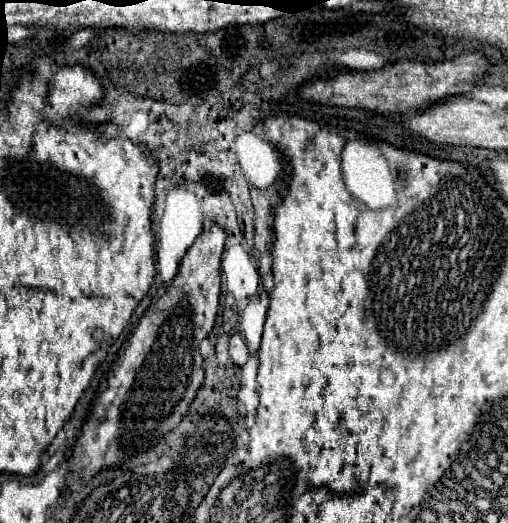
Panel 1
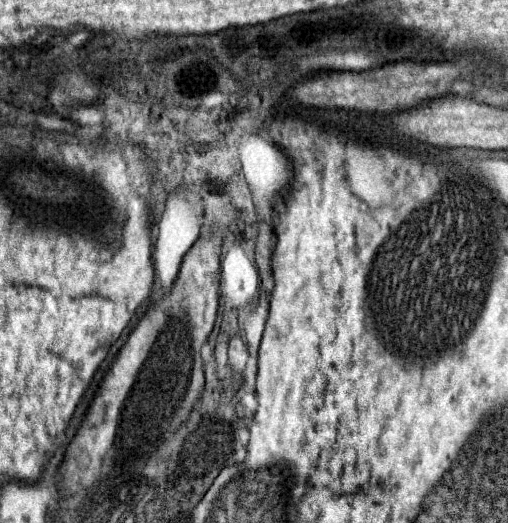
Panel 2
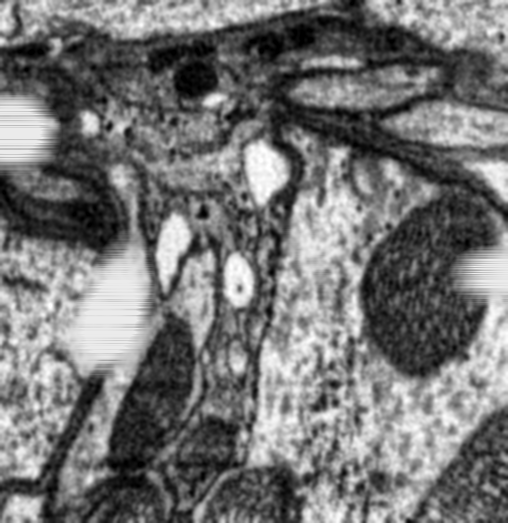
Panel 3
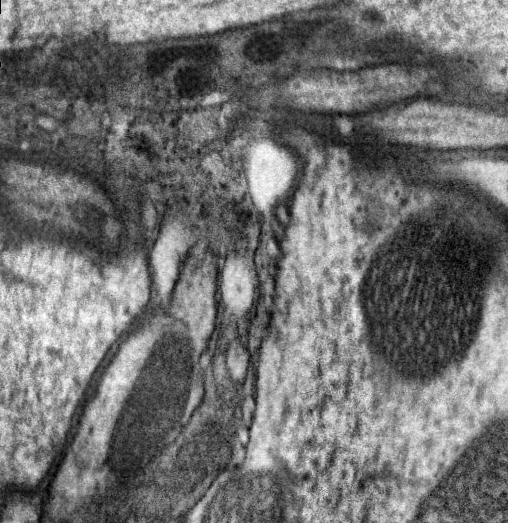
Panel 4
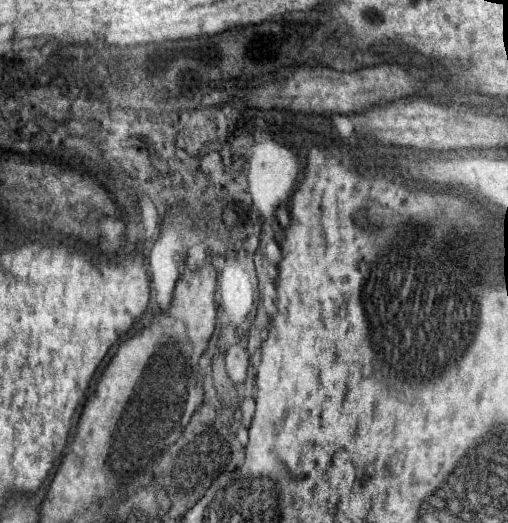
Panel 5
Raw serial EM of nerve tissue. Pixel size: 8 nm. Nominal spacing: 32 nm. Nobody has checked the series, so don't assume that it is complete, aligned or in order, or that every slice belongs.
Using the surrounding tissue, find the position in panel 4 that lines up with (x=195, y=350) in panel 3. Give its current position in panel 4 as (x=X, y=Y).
(x=195, y=350)

